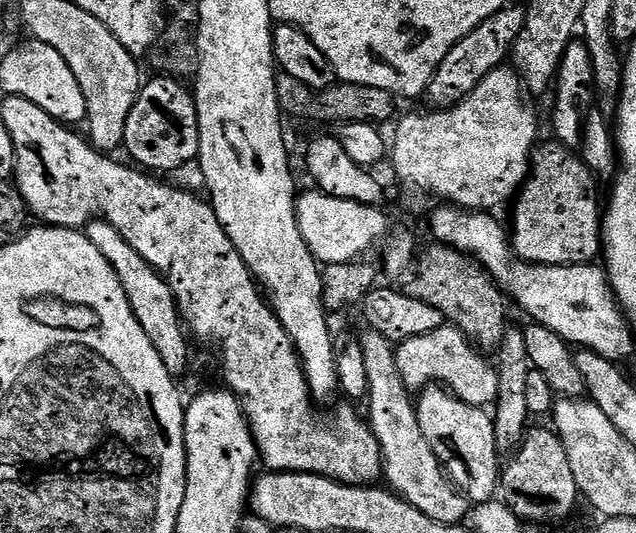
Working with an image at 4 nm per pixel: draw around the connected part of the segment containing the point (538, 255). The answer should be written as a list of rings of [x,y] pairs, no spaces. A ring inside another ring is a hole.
[[[554,140],[542,146],[534,151],[529,173],[513,202],[515,219],[511,226],[509,222],[509,237],[515,256],[542,266],[594,263],[601,254],[600,187],[576,151]]]

